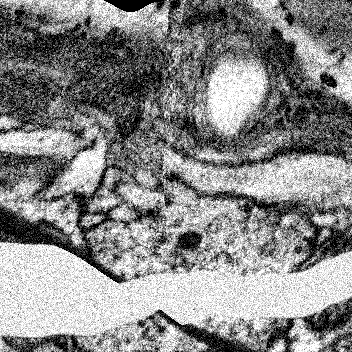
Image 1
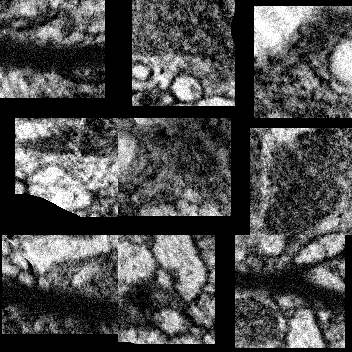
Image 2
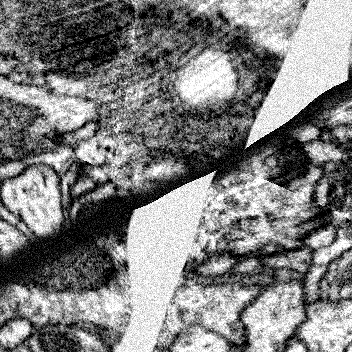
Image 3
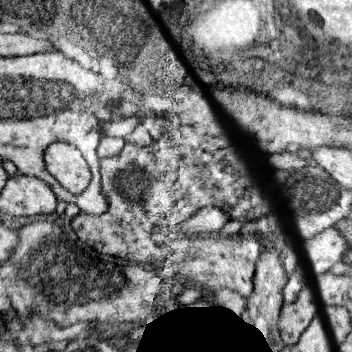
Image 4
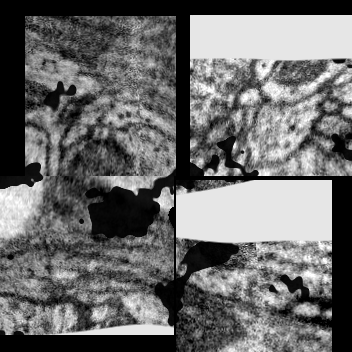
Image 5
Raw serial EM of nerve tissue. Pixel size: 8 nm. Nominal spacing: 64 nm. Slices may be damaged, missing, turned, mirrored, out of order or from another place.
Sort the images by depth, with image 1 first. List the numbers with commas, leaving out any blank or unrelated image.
1, 4, 5, 3, 2

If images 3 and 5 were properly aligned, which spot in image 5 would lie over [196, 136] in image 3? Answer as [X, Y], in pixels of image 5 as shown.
[4, 266]

